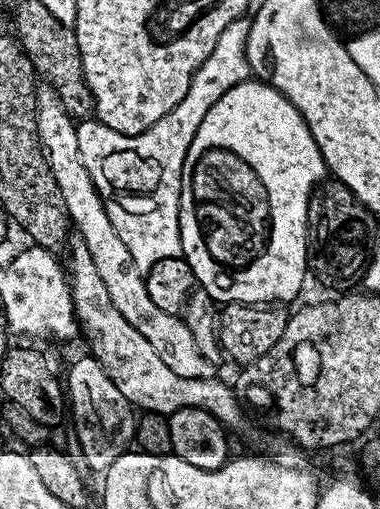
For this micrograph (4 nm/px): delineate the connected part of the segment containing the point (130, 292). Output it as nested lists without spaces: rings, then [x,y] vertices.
[[[43,82],[36,87],[35,113],[39,140],[43,143],[43,152],[47,155],[51,173],[57,182],[57,190],[61,190],[61,198],[65,198],[67,214],[76,231],[79,230],[81,242],[88,248],[89,256],[94,266],[97,266],[97,272],[105,282],[109,298],[121,318],[125,318],[125,322],[129,322],[129,326],[133,326],[133,330],[137,330],[137,334],[141,334],[141,338],[149,342],[153,350],[157,350],[161,362],[165,362],[173,374],[181,374],[181,378],[216,379],[217,365],[202,356],[182,315],[165,314],[165,310],[160,310],[153,303],[153,298],[149,298],[145,273],[137,266],[133,254],[129,254],[129,246],[121,242],[121,234],[117,234],[113,222],[109,222],[109,214],[91,177],[83,147],[79,144],[76,121],[67,113],[57,90],[53,90],[51,84]]]

